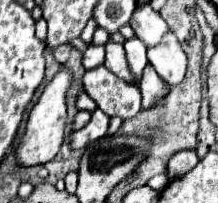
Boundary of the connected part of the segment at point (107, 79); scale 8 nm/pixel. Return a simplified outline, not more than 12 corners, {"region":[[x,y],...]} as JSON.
{"region":[[105,66],[87,70],[85,92],[123,120],[141,110],[141,92]]}

